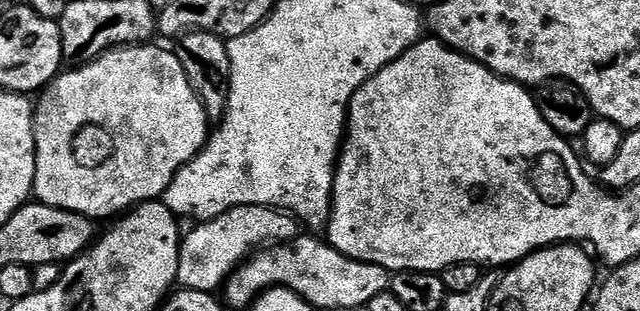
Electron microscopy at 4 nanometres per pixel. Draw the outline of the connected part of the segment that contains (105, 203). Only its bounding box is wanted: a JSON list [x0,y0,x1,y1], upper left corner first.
[33,44,208,220]

